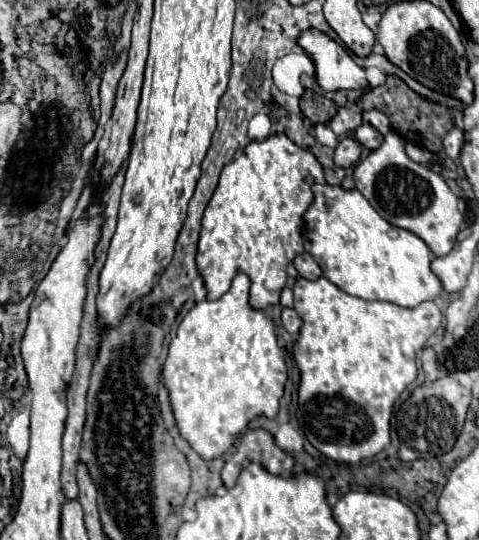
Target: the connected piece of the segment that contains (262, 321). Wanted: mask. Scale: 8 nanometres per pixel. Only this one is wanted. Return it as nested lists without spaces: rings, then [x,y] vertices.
[[[240,271],[240,273],[234,277],[232,287],[230,287],[220,299],[216,299],[216,301],[204,299],[204,301],[196,303],[196,305],[188,311],[188,315],[182,319],[176,337],[172,339],[170,351],[168,351],[168,359],[166,359],[164,371],[162,371],[164,385],[166,385],[168,391],[170,391],[170,403],[172,403],[172,409],[174,409],[174,417],[176,417],[176,425],[178,425],[178,429],[180,429],[180,435],[182,435],[182,437],[192,445],[192,449],[194,449],[196,453],[200,453],[200,457],[206,459],[206,461],[224,455],[224,453],[232,447],[232,443],[234,443],[234,439],[240,435],[240,431],[244,431],[254,417],[258,417],[258,415],[266,415],[268,419],[276,417],[276,413],[278,413],[278,401],[280,401],[280,397],[284,395],[284,383],[286,383],[286,359],[284,359],[284,357],[286,357],[286,355],[284,355],[284,351],[278,347],[276,323],[266,315],[266,311],[254,309],[254,307],[250,305],[250,301],[248,301],[248,289],[250,289],[250,277]]]

